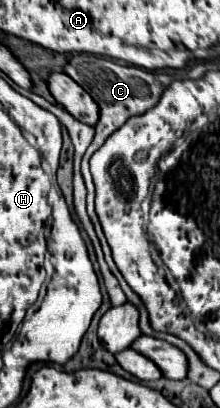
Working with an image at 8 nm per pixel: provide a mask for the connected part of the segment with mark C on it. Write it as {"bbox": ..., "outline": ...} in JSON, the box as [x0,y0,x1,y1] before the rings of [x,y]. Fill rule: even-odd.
{"bbox":[65,53,165,163],"outline":[[[89,53],[73,55],[69,59],[69,63],[65,65],[65,73],[75,83],[79,83],[93,97],[93,101],[97,101],[97,105],[101,109],[99,123],[95,125],[95,131],[97,131],[95,139],[83,157],[85,163],[107,141],[107,137],[111,133],[115,133],[129,117],[135,117],[135,109],[137,109],[137,115],[143,115],[149,109],[153,109],[157,105],[163,89],[165,89],[161,83],[161,77],[157,73],[151,73],[151,71],[145,71],[139,67],[131,67],[131,65],[121,65],[121,63],[115,63],[111,59],[105,59],[99,55],[89,55]]]}

